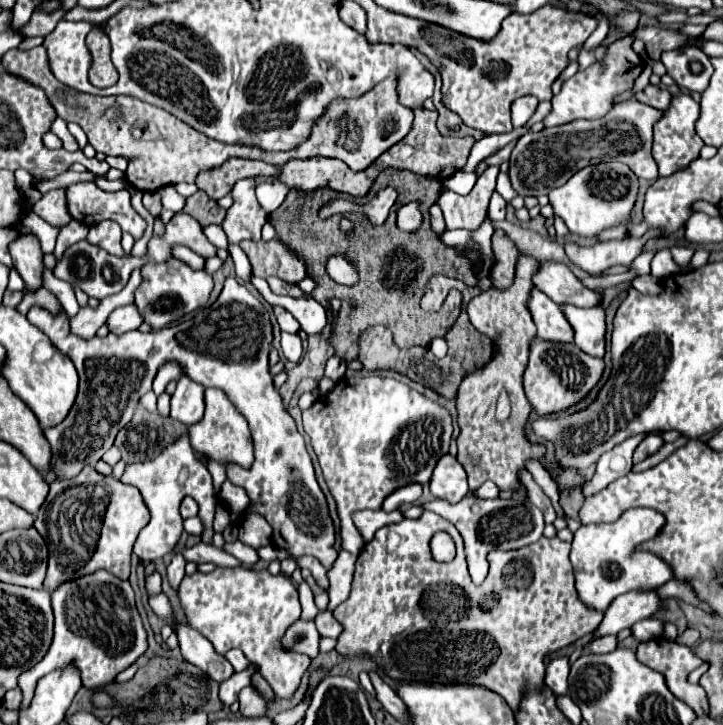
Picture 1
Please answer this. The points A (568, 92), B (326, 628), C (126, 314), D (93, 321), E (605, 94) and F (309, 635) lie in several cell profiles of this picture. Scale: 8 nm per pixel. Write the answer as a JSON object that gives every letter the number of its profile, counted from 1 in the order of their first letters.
{"A":1,"B":2,"C":3,"D":4,"E":1,"F":5}

